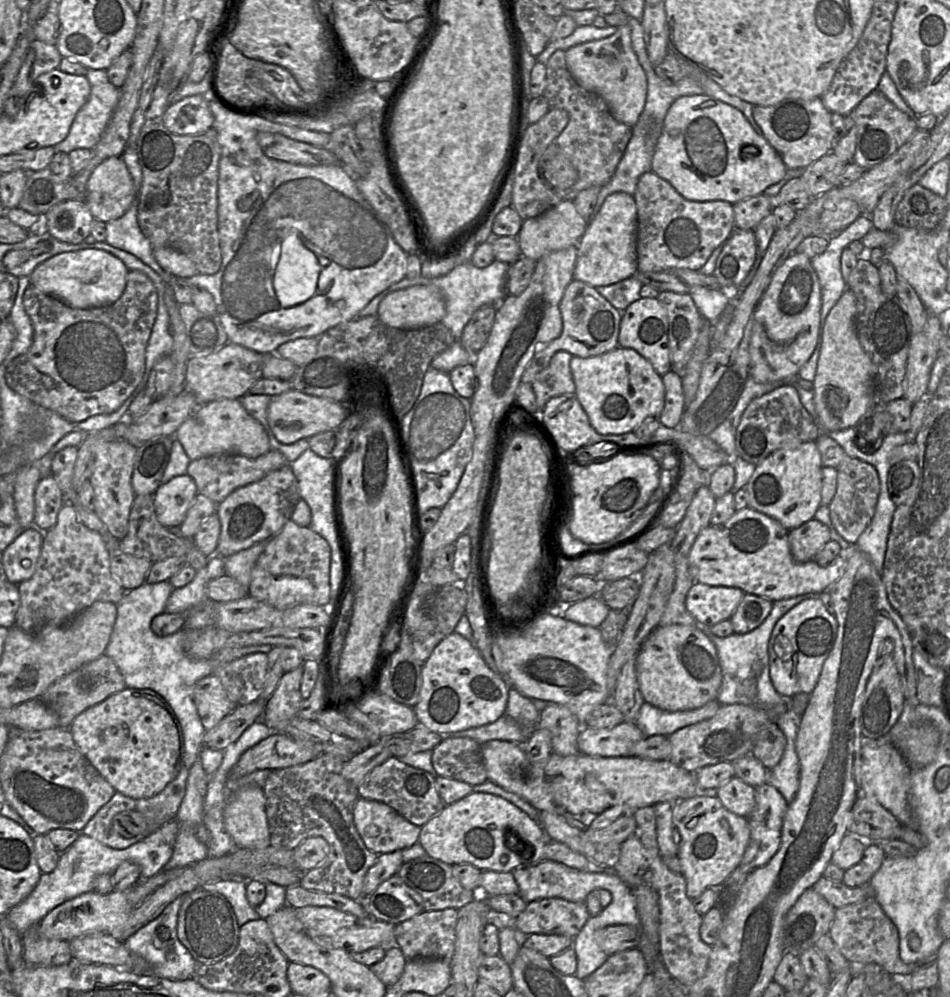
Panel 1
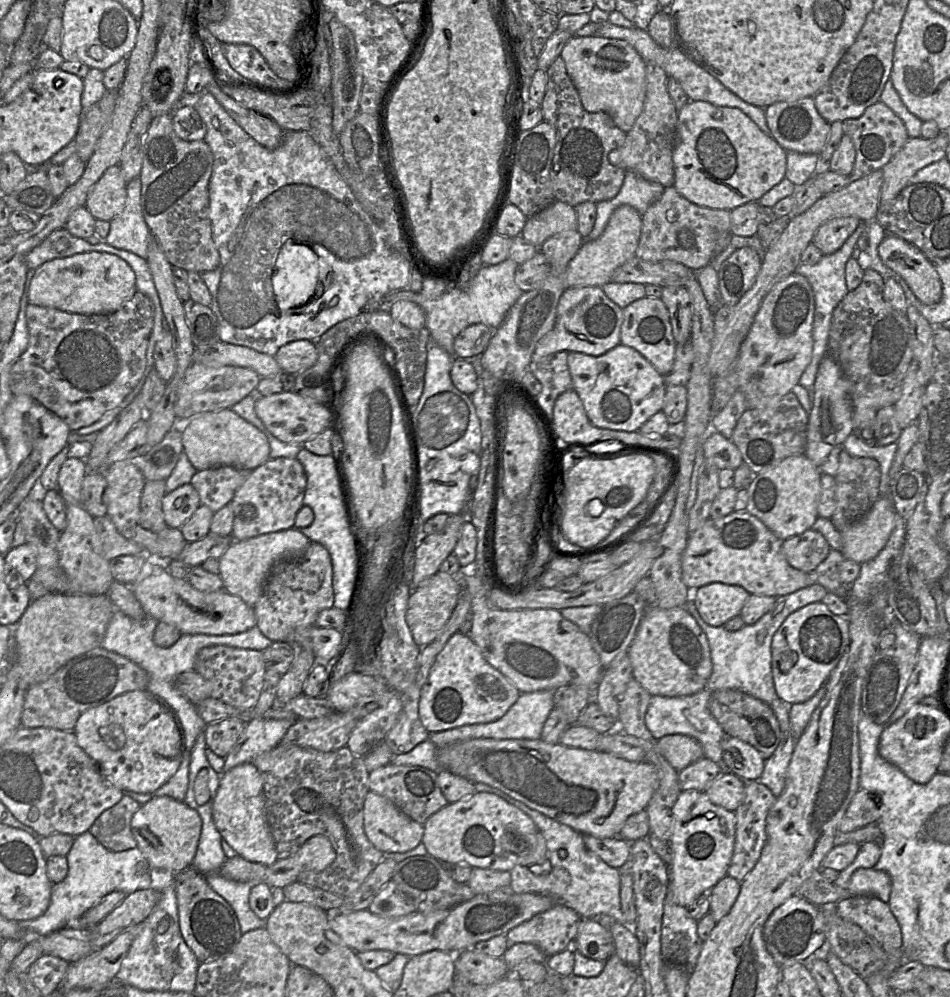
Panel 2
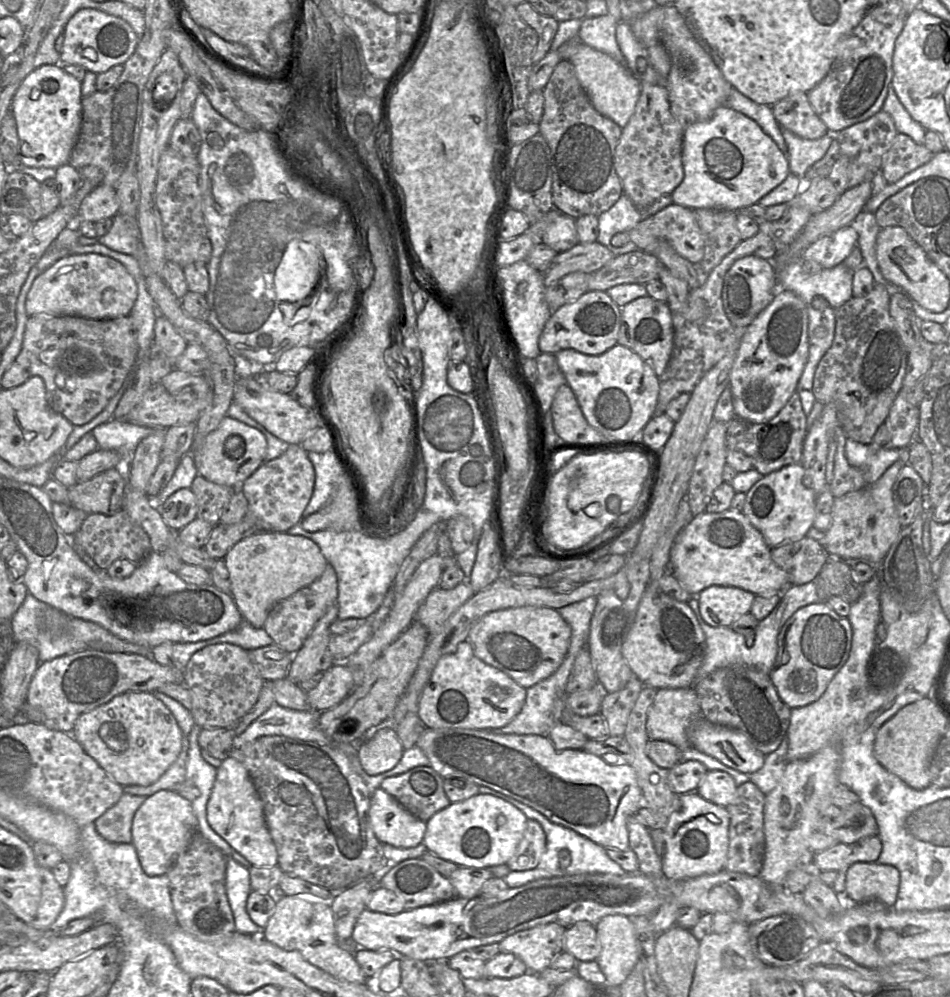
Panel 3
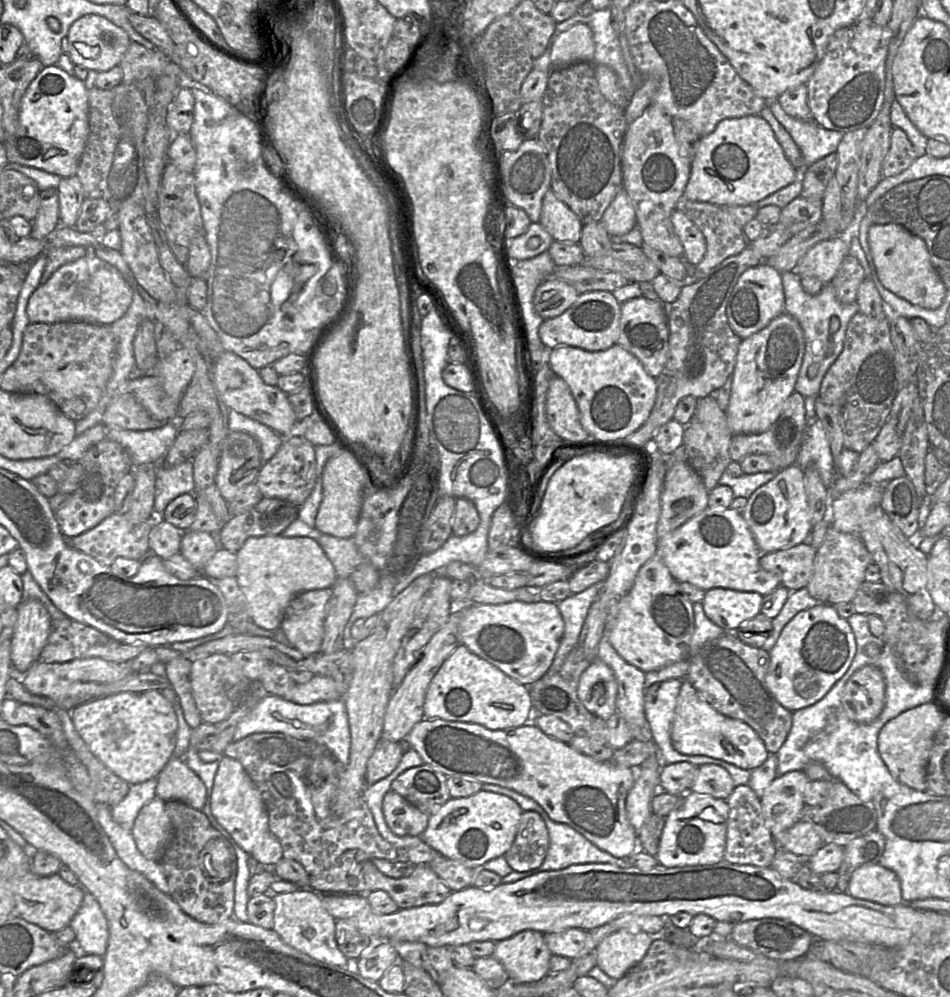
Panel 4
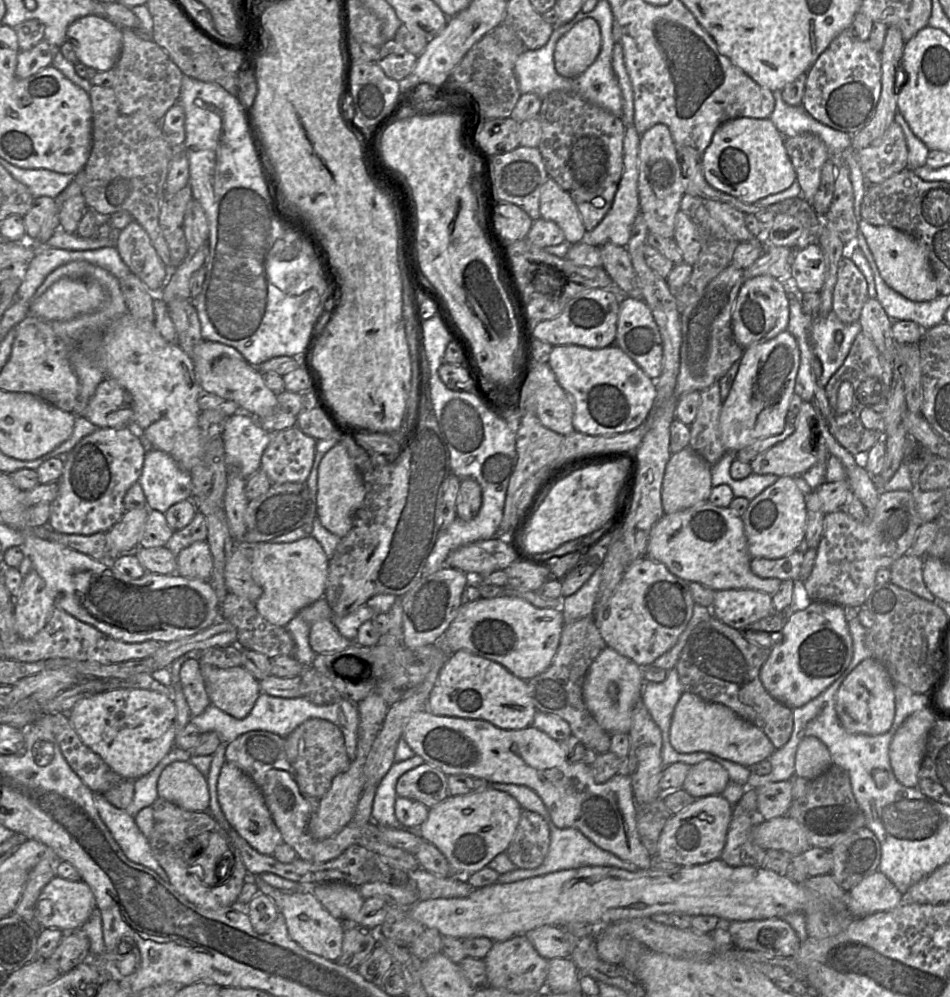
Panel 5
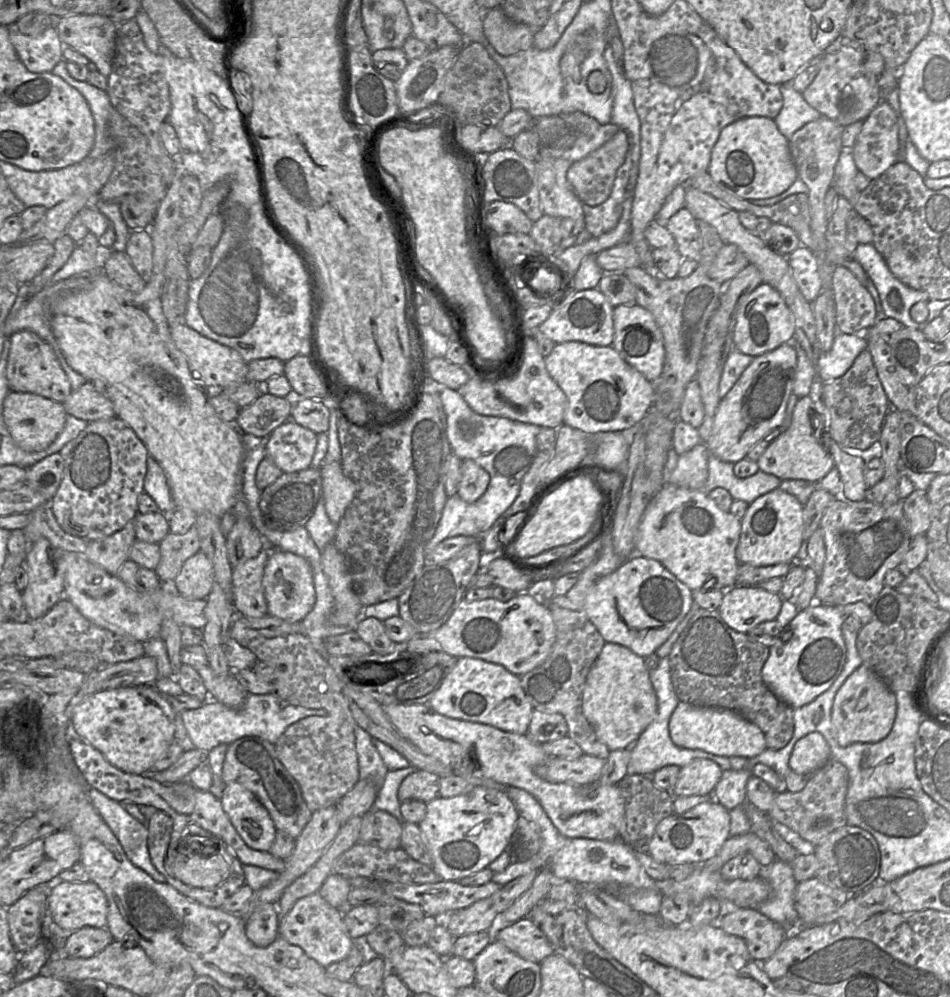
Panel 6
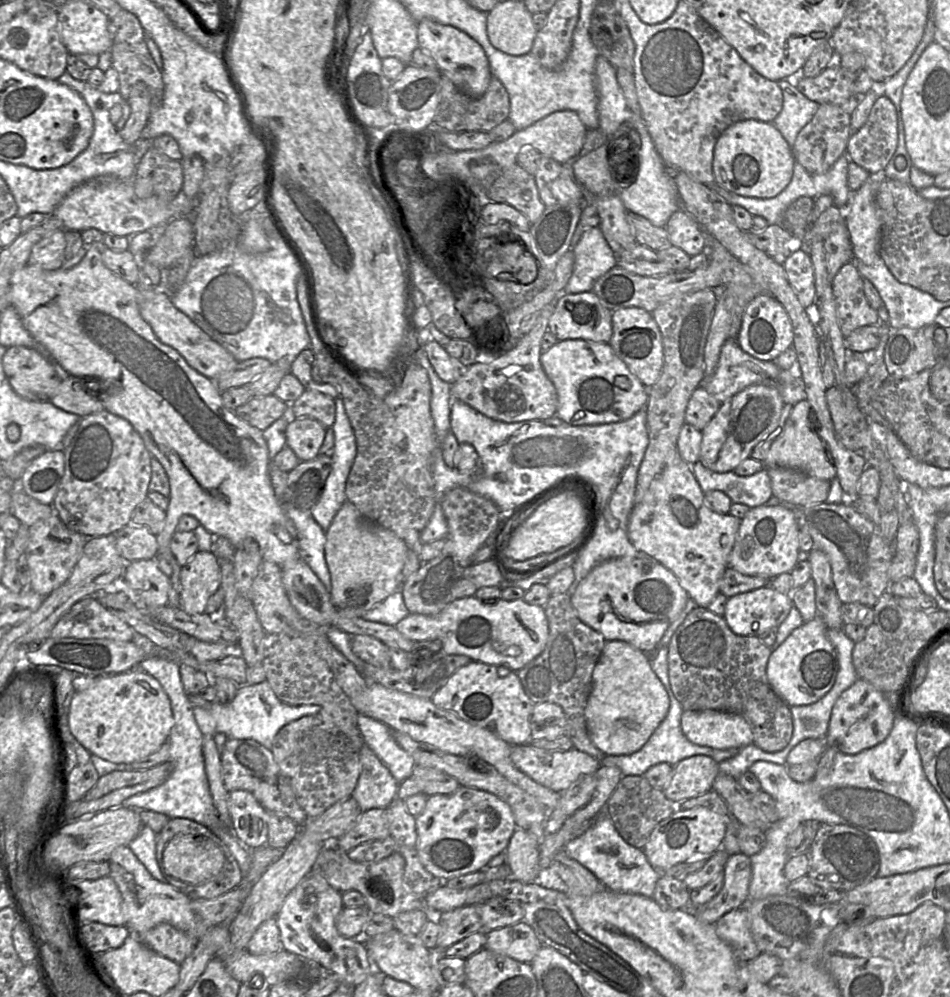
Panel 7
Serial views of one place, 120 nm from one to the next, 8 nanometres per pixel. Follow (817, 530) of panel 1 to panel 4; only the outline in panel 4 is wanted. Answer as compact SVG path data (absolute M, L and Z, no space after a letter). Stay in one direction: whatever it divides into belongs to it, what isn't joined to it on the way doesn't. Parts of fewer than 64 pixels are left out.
M801 543L794 547L762 554L760 566L780 577L781 585L790 591L807 587L814 569L817 550L812 545Z

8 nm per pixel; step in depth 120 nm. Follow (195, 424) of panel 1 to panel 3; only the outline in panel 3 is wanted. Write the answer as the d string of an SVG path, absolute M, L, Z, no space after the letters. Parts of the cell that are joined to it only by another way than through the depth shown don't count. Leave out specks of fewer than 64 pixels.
M226 415L218 427L209 433L201 446L191 448L198 474L207 480L239 489L265 461L267 440L262 432Z

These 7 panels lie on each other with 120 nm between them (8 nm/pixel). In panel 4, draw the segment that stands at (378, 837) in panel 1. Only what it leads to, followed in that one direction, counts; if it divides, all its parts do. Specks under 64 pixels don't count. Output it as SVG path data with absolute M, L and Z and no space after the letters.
M391 790L383 798L383 813L388 827L398 836L421 836L429 821L429 815Z

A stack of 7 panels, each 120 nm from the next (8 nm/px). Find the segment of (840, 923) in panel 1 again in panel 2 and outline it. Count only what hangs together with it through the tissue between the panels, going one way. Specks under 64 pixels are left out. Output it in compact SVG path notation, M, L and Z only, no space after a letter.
M847 896L835 904L837 914L875 939L890 956L902 956L900 926L887 903L873 896Z

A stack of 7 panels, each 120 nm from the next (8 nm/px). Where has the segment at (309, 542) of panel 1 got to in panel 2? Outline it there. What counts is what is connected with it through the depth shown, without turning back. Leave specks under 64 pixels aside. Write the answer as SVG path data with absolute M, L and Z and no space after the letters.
M317 542L296 556L274 564L264 586L264 592L254 606L257 626L273 642L293 643L298 628L315 625L318 613L333 607L332 561L328 550Z

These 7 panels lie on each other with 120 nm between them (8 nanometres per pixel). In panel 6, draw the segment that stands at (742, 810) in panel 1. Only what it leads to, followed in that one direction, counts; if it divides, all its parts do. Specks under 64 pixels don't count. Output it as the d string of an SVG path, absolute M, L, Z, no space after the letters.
M695 759L682 767L671 791L674 797L713 795L722 777L721 767L710 759Z

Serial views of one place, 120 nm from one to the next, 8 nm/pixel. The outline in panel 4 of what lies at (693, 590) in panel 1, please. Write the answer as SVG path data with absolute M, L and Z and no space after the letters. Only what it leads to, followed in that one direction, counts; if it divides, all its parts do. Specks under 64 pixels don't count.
M713 588L705 592L701 603L711 622L734 632L743 622L761 613L762 601L763 596L757 592Z

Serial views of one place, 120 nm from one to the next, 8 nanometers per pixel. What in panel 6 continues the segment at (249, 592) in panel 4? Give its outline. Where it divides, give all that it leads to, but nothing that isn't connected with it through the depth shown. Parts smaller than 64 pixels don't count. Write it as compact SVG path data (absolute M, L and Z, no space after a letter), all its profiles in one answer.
M280 549L272 550L267 558L262 578L267 613L289 622L301 621L316 601L312 569L301 556Z

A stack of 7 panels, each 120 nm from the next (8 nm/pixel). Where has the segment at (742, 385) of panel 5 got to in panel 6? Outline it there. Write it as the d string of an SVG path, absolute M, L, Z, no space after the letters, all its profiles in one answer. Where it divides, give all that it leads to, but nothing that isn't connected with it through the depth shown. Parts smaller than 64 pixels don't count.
M793 343L757 356L720 400L706 448L710 455L735 464L769 433L782 425L794 382L797 353Z

